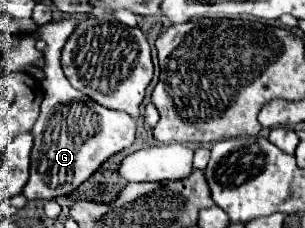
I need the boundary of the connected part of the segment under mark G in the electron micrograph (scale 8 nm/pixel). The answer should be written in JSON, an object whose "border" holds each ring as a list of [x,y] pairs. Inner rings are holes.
{"border":[[[64,18],[58,22],[50,22],[40,26],[36,32],[32,32],[32,38],[40,42],[40,50],[44,52],[44,74],[46,80],[42,82],[44,88],[44,100],[42,100],[42,110],[40,110],[40,118],[36,120],[34,128],[32,128],[32,136],[34,136],[34,148],[32,148],[32,162],[30,162],[30,178],[22,190],[22,194],[28,200],[52,200],[58,196],[66,196],[70,192],[74,192],[82,182],[86,182],[110,156],[128,150],[134,142],[136,136],[136,120],[132,116],[128,116],[126,112],[118,112],[118,110],[108,110],[96,102],[92,102],[86,94],[82,94],[80,90],[76,90],[68,78],[62,72],[60,66],[60,50],[66,44],[68,36],[72,34],[72,30],[76,28],[76,20],[74,18]]]}

